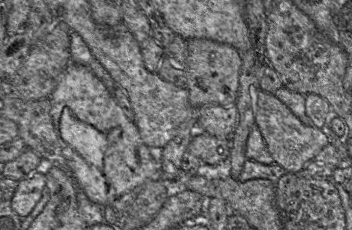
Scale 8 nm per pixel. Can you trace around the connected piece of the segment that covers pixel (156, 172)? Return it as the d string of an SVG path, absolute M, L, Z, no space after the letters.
M70 64L49 98L55 132L70 167L70 174L79 191L83 191L90 201L103 207L147 181L163 179L161 161L153 158L150 148L142 141L135 123L125 116L114 96L90 69Z

